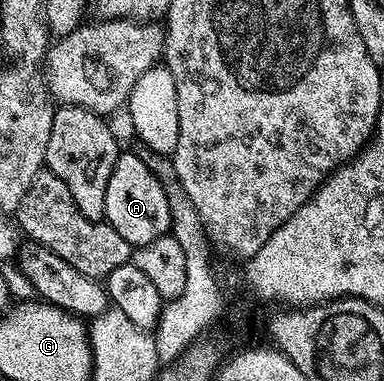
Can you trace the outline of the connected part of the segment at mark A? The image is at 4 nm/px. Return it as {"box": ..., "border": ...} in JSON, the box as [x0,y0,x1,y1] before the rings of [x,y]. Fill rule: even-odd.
{"box":[104,151,171,247],"border":[[[134,151],[119,152],[116,167],[112,167],[112,179],[108,179],[108,191],[104,191],[104,211],[106,224],[120,231],[120,235],[123,239],[128,239],[132,247],[147,245],[152,243],[152,239],[160,239],[171,232],[168,196],[165,195],[161,179],[156,177]]]}

